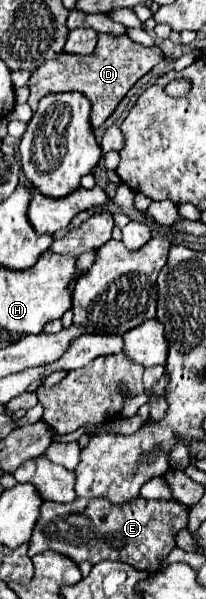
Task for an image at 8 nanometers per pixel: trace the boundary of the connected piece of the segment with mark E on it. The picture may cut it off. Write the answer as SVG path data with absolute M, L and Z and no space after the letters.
M138 497L136 501L130 501L128 505L108 505L104 499L76 499L72 503L54 503L54 501L44 501L40 507L40 517L34 525L32 537L30 537L30 547L28 547L28 557L34 557L36 553L44 553L48 549L70 557L74 563L90 561L92 565L98 561L122 561L132 565L138 571L146 573L156 573L168 553L176 547L174 535L176 531L184 529L188 525L188 507L178 503L178 501L148 501Z

